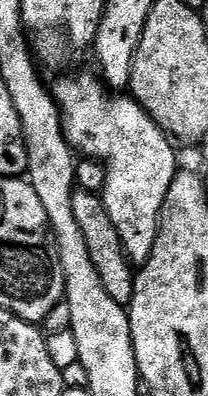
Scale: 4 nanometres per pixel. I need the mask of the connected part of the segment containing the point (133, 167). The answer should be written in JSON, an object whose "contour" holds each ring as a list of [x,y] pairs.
{"contour":[[[97,75],[62,80],[58,85],[53,85],[52,95],[62,114],[62,132],[67,143],[79,157],[96,160],[106,169],[106,181],[100,195],[108,210],[108,218],[112,218],[112,226],[116,226],[127,261],[134,266],[145,264],[156,242],[158,219],[162,213],[164,198],[168,194],[168,186],[172,186],[174,177],[180,171],[171,137],[138,105],[137,100],[126,94],[111,94]]]}

